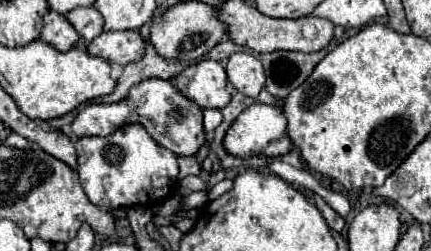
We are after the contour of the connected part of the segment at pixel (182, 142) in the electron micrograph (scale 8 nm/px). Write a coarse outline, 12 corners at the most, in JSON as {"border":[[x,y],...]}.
{"border":[[148,78],[114,104],[88,104],[82,136],[142,124],[176,156],[206,142],[202,108],[172,80]]}

